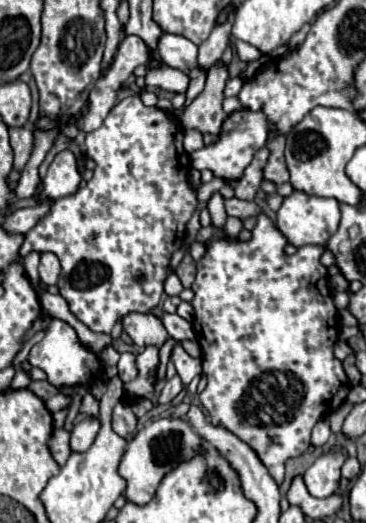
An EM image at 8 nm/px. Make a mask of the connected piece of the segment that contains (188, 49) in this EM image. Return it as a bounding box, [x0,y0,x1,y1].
[158,35,206,105]

